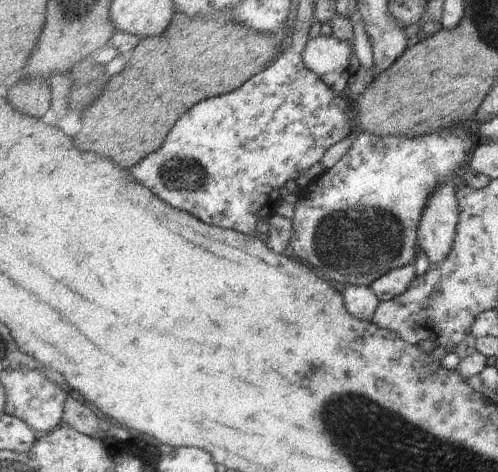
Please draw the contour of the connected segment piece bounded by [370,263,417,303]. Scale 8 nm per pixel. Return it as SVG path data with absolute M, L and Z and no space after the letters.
M413 263L404 264L402 267L386 272L370 286L381 303L387 302L392 298L401 296L409 288L416 275L416 268Z

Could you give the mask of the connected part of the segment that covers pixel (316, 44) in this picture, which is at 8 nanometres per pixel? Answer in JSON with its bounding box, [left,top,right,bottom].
[303,33,353,95]

